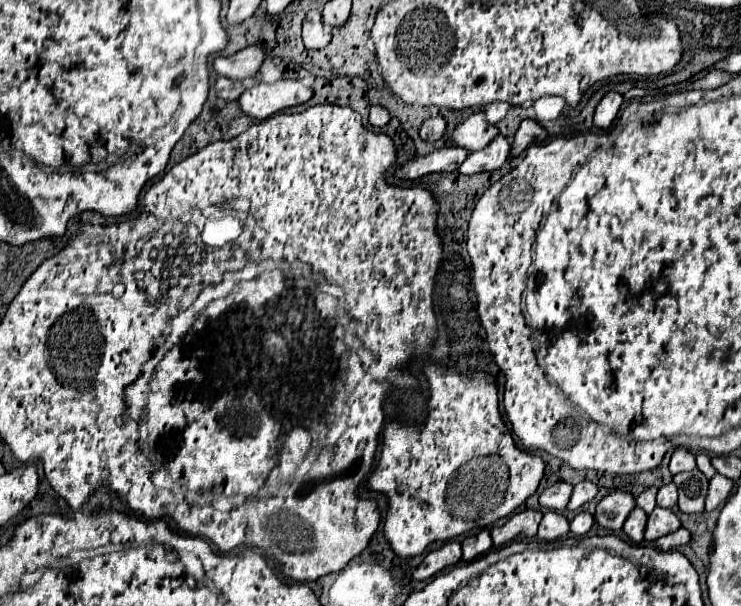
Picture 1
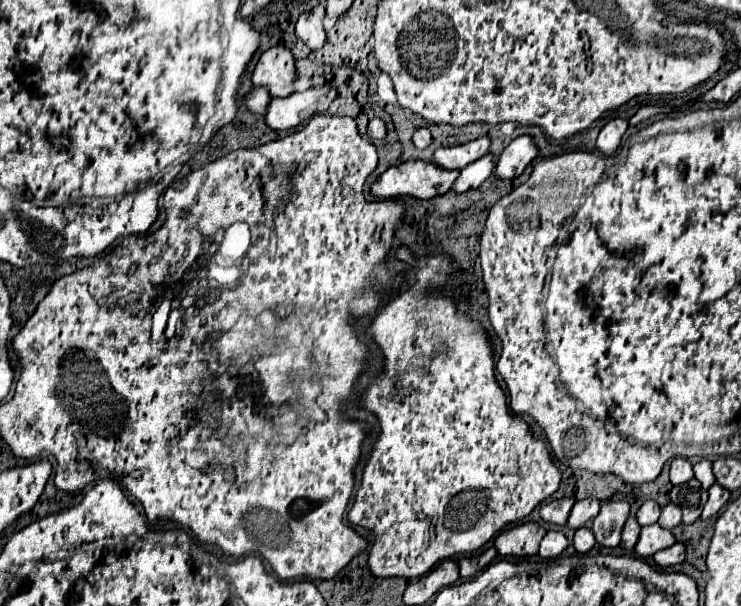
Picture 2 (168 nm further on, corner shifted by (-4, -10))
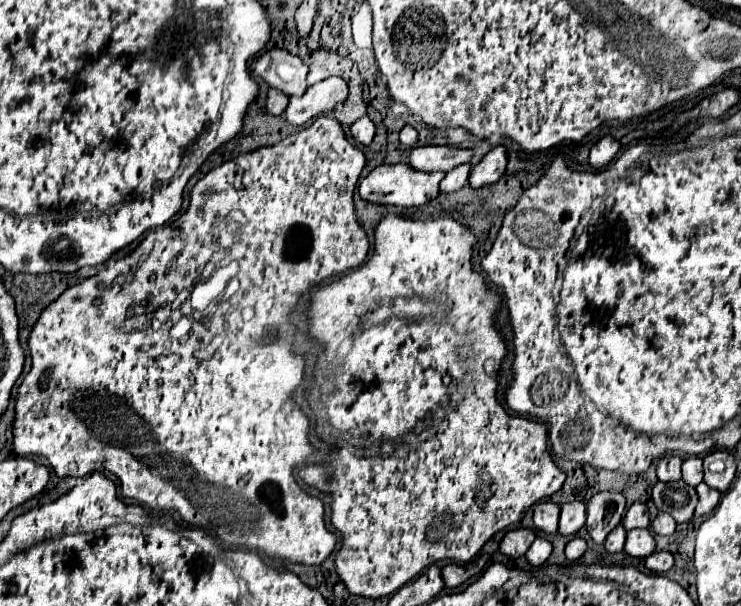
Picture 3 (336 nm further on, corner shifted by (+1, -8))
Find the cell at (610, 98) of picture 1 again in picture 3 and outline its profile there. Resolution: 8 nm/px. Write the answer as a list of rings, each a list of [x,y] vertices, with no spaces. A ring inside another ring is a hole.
[[[606,136],[606,138],[602,138],[602,140],[590,150],[588,162],[590,162],[592,168],[598,168],[598,170],[600,170],[600,168],[608,166],[608,164],[614,160],[614,156],[616,156],[618,150],[620,150],[618,140],[614,140],[612,136]]]

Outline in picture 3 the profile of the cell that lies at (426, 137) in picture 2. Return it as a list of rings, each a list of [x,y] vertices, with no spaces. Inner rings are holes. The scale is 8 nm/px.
[[[404,126],[400,130],[400,144],[408,146],[408,148],[414,148],[416,146],[416,140],[418,140],[418,132],[412,126]]]

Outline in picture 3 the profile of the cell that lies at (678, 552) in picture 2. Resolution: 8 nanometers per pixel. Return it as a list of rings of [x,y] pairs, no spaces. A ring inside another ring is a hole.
[[[652,552],[646,558],[646,568],[652,572],[668,572],[674,564],[674,556],[670,552]]]

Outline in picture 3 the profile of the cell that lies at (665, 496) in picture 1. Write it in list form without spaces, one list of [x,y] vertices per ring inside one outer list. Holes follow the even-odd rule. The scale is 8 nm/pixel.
[[[662,512],[662,514],[658,514],[656,520],[652,522],[652,530],[654,530],[654,534],[670,536],[670,534],[674,534],[674,530],[676,530],[676,522],[674,522],[672,516],[668,516],[668,514]]]

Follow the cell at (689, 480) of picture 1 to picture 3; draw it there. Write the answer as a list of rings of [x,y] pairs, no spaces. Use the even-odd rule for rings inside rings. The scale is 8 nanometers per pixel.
[[[684,480],[656,482],[652,488],[652,502],[660,512],[668,512],[678,524],[682,524],[692,518],[698,496],[692,486],[684,484]]]

